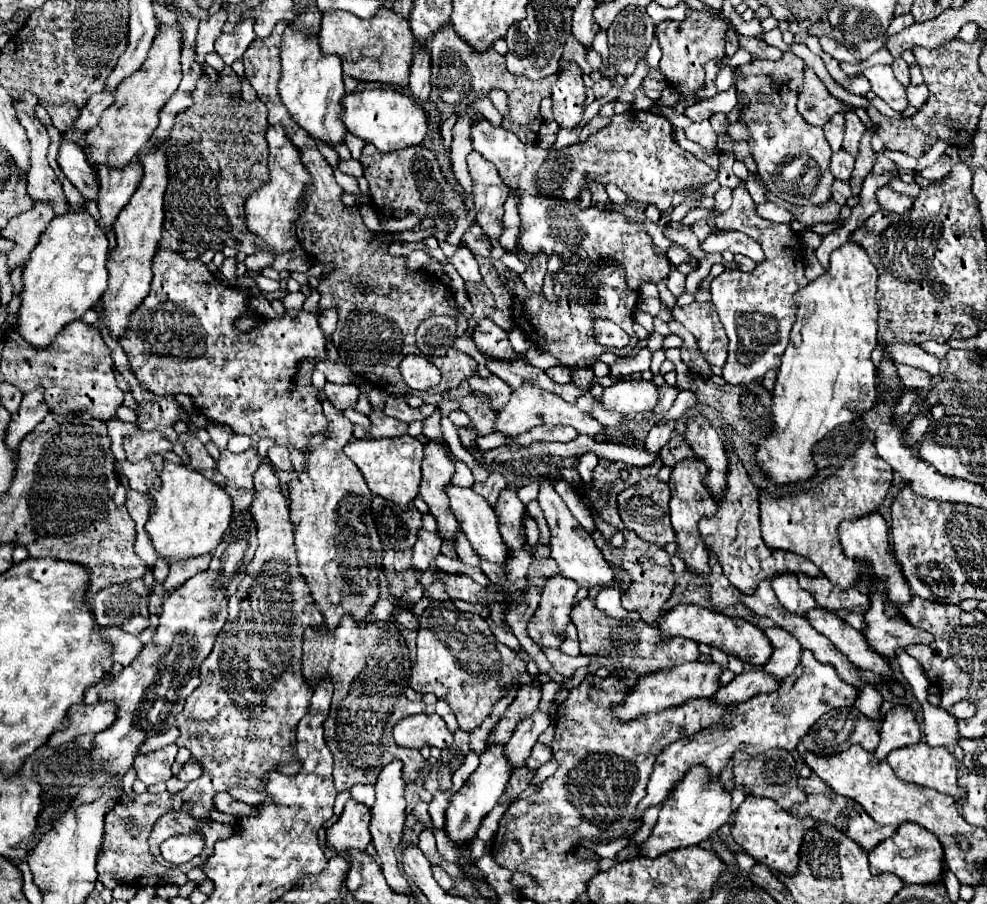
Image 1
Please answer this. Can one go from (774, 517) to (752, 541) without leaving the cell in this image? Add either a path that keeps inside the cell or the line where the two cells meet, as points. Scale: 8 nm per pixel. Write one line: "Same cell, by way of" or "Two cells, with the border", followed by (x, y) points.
Two cells, with the border (760, 496), (759, 518), (764, 543), (770, 549), (795, 553), (809, 559), (821, 569), (823, 576)

